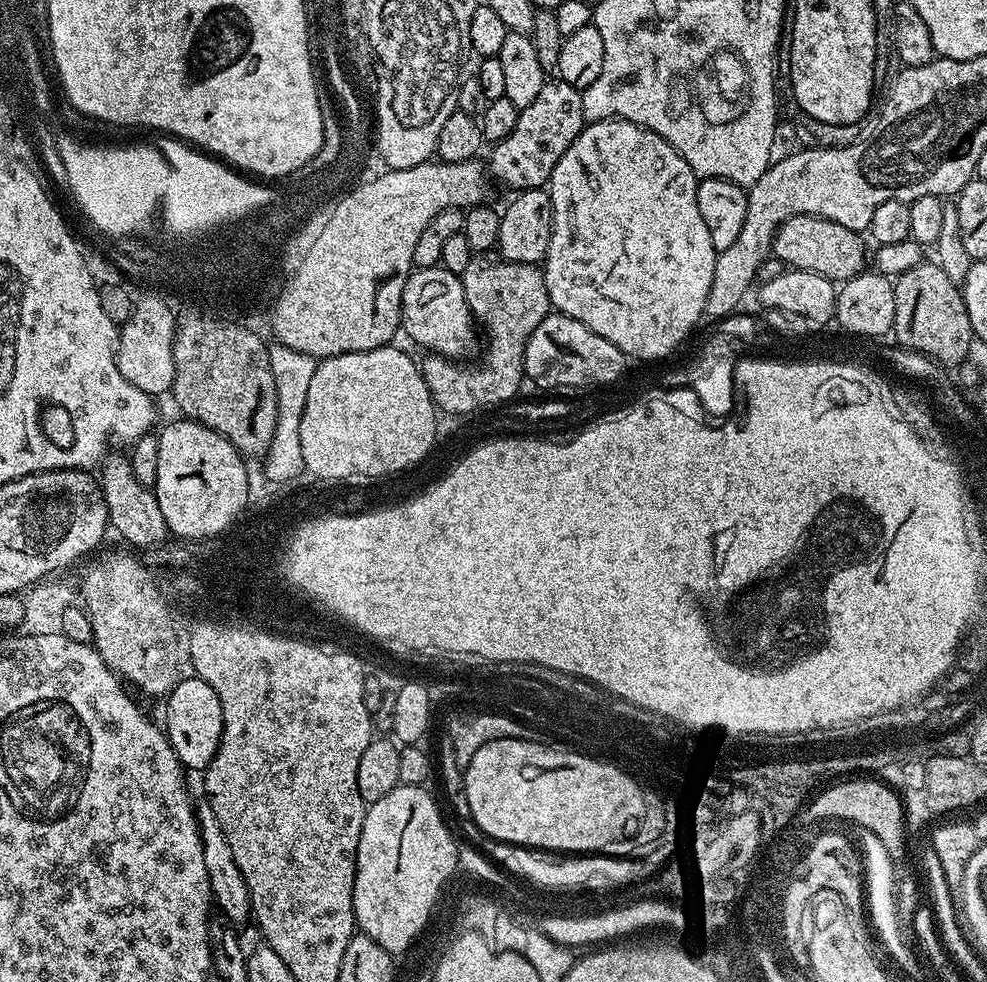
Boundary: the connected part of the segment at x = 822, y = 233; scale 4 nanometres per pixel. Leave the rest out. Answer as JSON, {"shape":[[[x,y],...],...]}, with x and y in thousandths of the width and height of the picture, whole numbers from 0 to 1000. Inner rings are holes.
{"shape":[[[806,219],[790,228],[782,244],[783,262],[807,276],[829,278],[847,289],[862,285],[876,274],[874,241],[843,224],[830,220]]]}

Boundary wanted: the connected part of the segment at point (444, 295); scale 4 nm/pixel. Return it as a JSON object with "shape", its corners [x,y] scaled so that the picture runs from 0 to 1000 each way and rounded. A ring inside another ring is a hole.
{"shape":[[[451,271],[424,273],[414,280],[407,295],[405,329],[427,355],[443,363],[470,365],[474,357],[484,350],[484,334],[474,315],[470,287]]]}

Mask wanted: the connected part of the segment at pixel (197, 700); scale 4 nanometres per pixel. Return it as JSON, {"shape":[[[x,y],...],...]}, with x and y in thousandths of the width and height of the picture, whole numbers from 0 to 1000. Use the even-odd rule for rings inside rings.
{"shape":[[[198,686],[191,689],[191,692],[179,691],[169,706],[170,718],[166,721],[164,740],[176,768],[187,783],[206,784],[213,780],[225,752],[225,715],[221,715],[221,707],[217,707],[208,692]]]}

